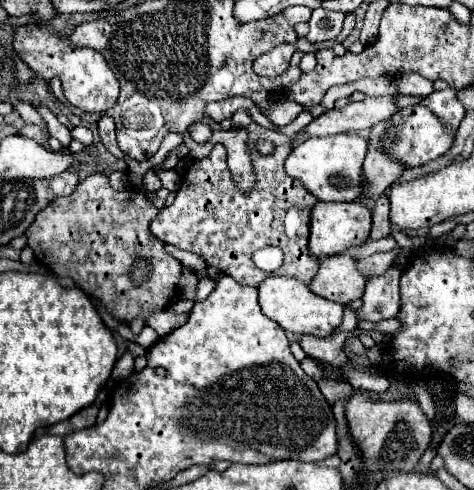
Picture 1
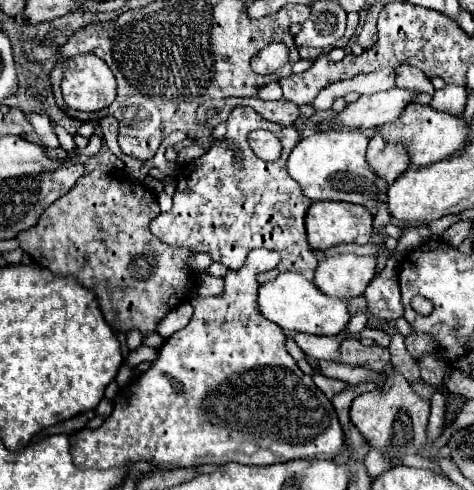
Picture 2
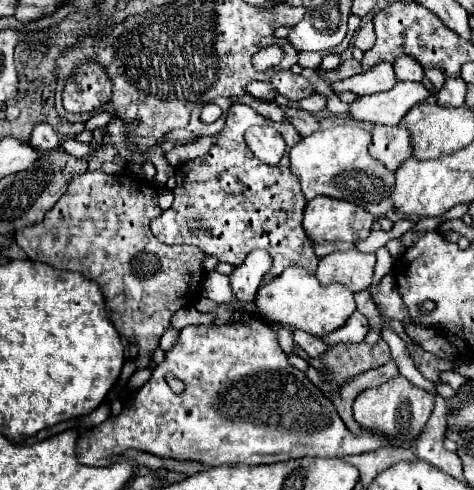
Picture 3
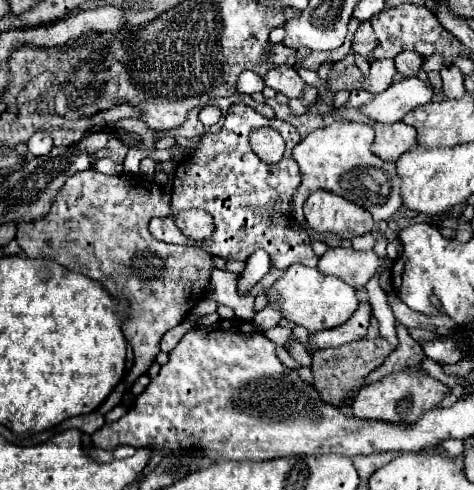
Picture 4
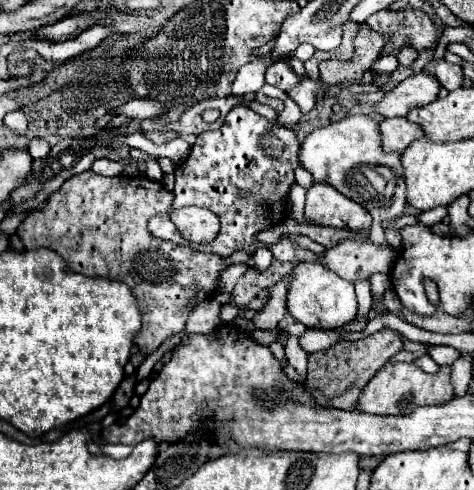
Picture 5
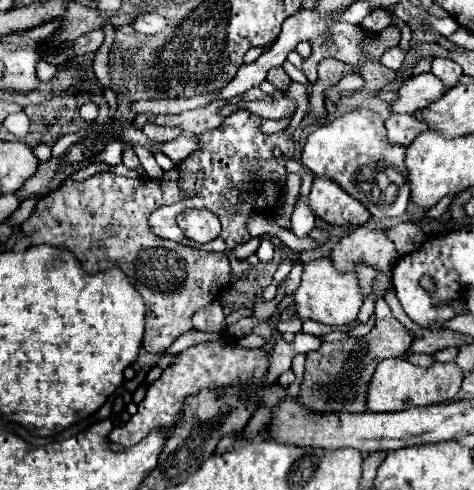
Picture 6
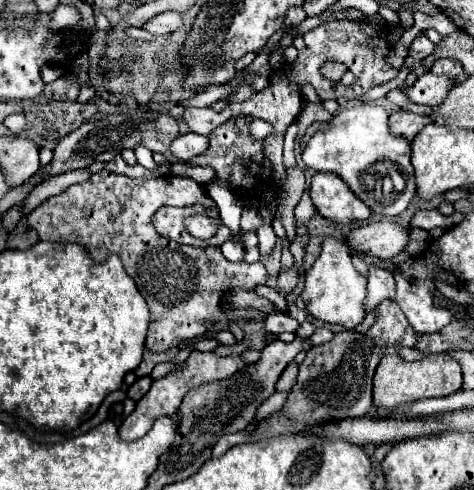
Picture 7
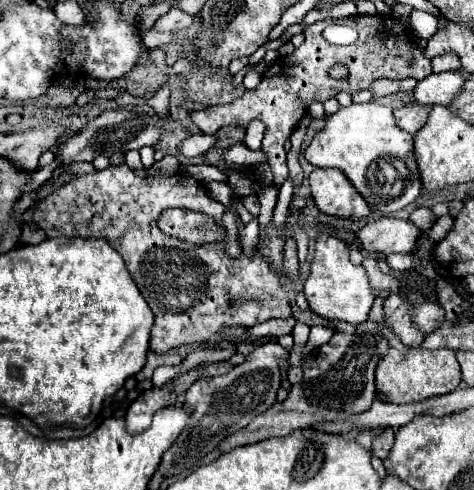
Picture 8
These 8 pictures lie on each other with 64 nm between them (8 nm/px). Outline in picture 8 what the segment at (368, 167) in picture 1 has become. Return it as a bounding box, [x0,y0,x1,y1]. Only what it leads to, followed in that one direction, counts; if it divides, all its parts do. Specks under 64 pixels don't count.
[394,106,430,134]

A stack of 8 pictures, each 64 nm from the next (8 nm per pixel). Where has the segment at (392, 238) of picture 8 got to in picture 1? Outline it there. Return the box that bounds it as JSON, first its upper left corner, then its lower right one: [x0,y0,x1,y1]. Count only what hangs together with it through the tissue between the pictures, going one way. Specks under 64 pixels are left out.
[308,254,366,304]

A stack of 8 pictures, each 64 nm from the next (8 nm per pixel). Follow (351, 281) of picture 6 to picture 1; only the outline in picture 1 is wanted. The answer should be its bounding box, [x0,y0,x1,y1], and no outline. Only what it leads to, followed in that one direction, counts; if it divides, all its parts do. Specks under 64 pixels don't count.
[258,276,344,338]

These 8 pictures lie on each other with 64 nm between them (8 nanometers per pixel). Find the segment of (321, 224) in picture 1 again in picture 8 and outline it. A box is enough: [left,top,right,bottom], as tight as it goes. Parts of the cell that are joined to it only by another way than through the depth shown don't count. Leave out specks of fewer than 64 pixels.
[310,168,370,220]

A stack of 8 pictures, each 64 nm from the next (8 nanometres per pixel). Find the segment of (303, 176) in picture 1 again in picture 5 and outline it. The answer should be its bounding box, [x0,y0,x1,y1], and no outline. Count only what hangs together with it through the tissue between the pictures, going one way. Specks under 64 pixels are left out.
[288,116,406,246]

